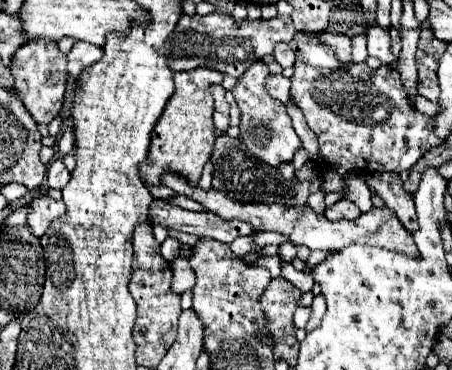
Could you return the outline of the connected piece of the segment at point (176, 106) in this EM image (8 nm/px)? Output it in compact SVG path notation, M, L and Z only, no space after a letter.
M198 68L190 72L176 72L174 82L176 82L176 92L170 96L162 116L158 118L152 138L150 138L150 148L148 148L148 162L140 166L140 176L150 182L150 184L160 184L160 174L164 170L178 172L186 176L192 184L198 184L200 174L204 164L210 160L212 148L214 148L214 138L216 138L216 128L212 122L214 114L214 100L212 94L206 92L212 84L222 82L222 74L218 70L210 68Z

